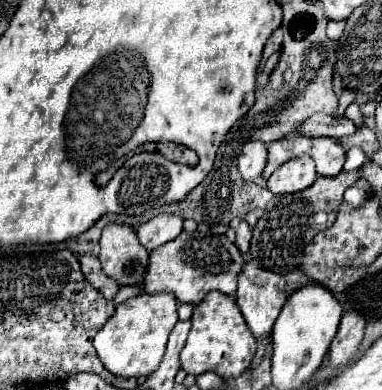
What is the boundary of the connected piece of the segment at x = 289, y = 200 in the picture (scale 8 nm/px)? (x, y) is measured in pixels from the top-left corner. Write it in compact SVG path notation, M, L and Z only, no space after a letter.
M339 172L337 176L325 178L319 176L315 180L315 186L309 186L307 190L303 190L303 194L283 194L283 196L273 196L259 222L253 228L253 238L251 238L251 260L259 262L261 266L265 266L271 272L277 274L287 274L293 272L297 268L297 262L303 254L303 248L307 246L307 242L311 242L311 238L321 232L327 230L333 222L335 222L335 214L337 208L343 200L343 192L353 186L359 180L359 172Z

